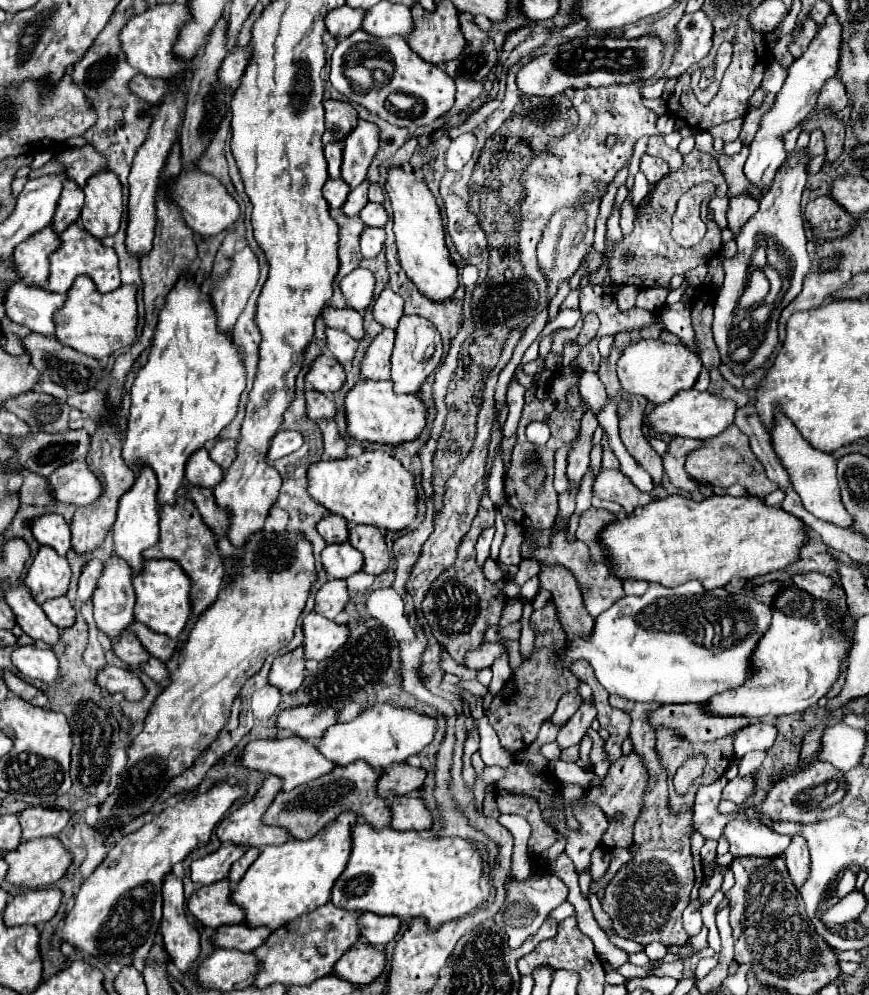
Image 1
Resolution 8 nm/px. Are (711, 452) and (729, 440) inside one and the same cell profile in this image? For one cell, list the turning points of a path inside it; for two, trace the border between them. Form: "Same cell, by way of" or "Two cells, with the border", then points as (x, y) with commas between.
Same cell, by way of (718, 444)

